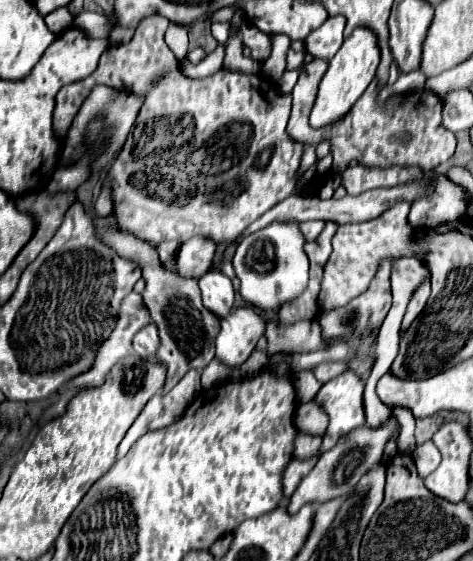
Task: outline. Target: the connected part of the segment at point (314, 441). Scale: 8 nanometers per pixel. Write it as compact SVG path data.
M301 433L295 440L295 451L294 455L297 459L309 459L316 455L322 444L322 438L319 436L307 435Z

